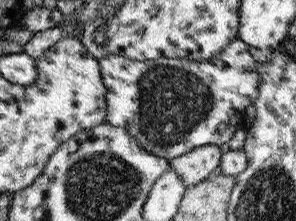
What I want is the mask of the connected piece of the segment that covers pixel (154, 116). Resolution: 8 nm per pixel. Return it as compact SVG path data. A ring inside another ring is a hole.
M236 36L219 55L210 60L162 57L160 60L138 61L121 55L100 60L101 77L106 89L106 122L126 128L148 152L169 161L203 145L228 143L232 135L242 128L246 106L259 99L259 69L248 52L248 45Z

